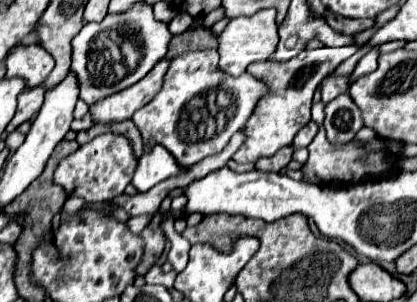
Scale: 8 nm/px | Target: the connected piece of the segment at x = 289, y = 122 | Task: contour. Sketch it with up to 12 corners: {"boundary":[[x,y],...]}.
{"boundary":[[359,47],[305,49],[247,71],[269,95],[245,125],[237,163],[291,145],[315,87]]}

